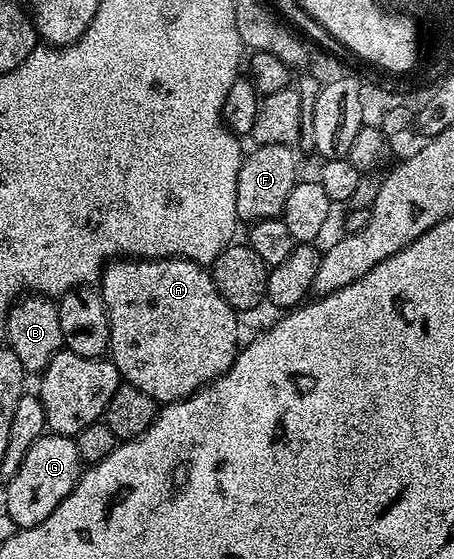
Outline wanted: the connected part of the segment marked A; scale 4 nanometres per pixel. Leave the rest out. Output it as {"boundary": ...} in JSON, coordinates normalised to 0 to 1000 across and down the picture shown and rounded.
{"boundary":[[[273,460],[269,465],[247,465],[227,479],[222,524],[227,542],[236,553],[236,571],[240,572],[240,601],[244,603],[242,646],[253,649],[253,655],[262,662],[262,674],[278,689],[293,694],[311,694],[311,701],[319,701],[319,708],[328,708],[346,723],[396,719],[401,712],[412,712],[419,705],[432,705],[445,691],[460,689],[469,680],[485,676],[496,665],[504,665],[513,644],[529,630],[529,564],[502,544],[496,530],[487,530],[487,522],[478,522],[478,508],[469,508],[463,481],[449,479],[441,470],[419,469],[405,462]]]}

